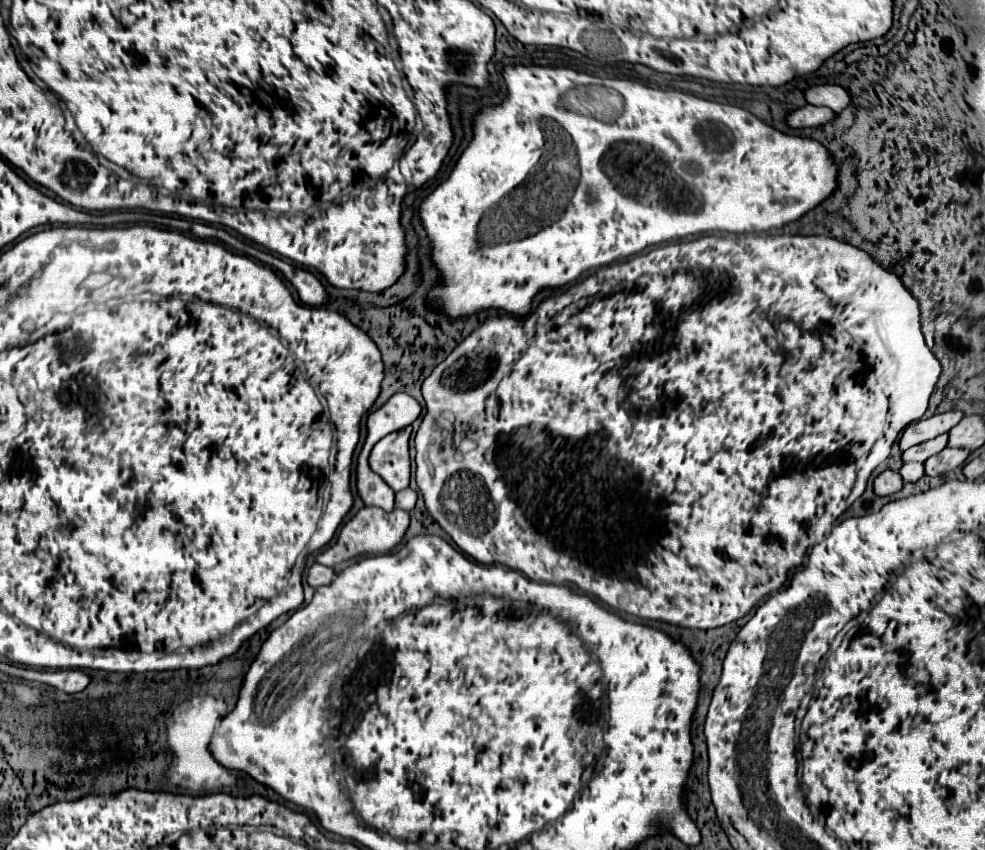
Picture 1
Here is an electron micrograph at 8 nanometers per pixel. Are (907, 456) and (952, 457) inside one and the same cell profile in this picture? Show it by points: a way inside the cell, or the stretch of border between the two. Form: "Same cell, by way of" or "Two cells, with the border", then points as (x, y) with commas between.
Two cells, with the border (923, 463), (925, 463), (927, 458), (938, 454), (947, 447)

